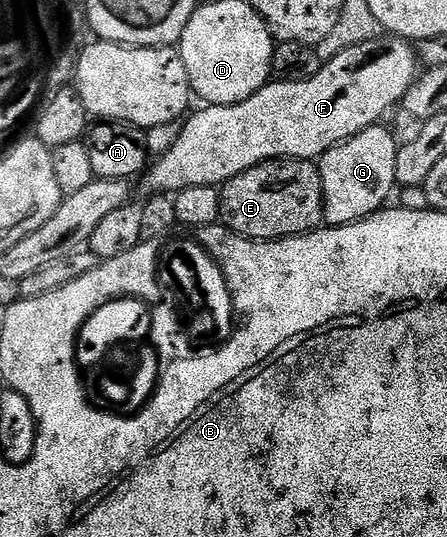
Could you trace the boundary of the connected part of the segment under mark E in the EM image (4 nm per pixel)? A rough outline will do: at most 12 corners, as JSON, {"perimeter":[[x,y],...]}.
{"perimeter":[[285,158],[220,190],[222,222],[271,242],[321,229],[317,163]]}

